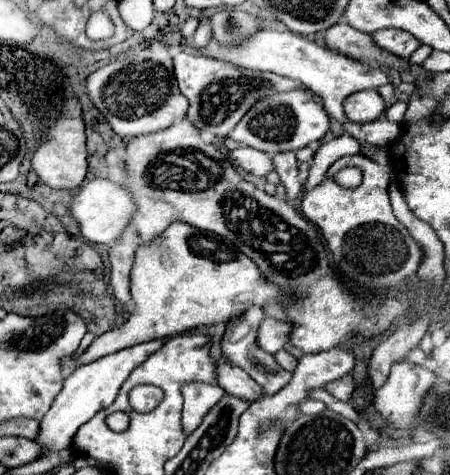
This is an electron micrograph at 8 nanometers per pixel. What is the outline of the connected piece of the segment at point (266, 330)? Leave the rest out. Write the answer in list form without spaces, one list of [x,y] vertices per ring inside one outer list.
[[[264,318],[260,324],[260,330],[256,332],[256,344],[264,348],[266,352],[274,354],[282,350],[282,346],[288,342],[288,332],[290,324],[288,322],[278,322],[274,318]]]

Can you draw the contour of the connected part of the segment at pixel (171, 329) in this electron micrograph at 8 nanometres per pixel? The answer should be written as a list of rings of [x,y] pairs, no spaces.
[[[174,222],[164,230],[164,234],[136,250],[130,292],[136,304],[132,316],[120,328],[98,336],[80,358],[64,356],[60,362],[62,370],[76,370],[78,366],[90,364],[132,344],[168,338],[198,326],[228,322],[252,304],[264,306],[266,302],[280,298],[280,290],[274,284],[268,284],[260,276],[256,264],[240,254],[232,242],[220,240],[218,234],[196,230],[184,222]]]

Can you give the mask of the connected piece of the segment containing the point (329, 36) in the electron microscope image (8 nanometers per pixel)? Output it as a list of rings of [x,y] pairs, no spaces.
[[[340,20],[336,26],[330,26],[324,32],[324,40],[326,40],[328,48],[338,50],[340,54],[346,54],[356,60],[374,60],[374,62],[378,62],[382,66],[390,66],[390,68],[406,66],[406,62],[402,58],[396,58],[396,56],[380,50],[372,42],[370,34],[348,26],[344,20]]]

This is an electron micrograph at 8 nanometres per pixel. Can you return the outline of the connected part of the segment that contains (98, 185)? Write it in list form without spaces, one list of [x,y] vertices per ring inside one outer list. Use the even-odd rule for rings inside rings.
[[[102,178],[90,180],[84,186],[80,186],[78,194],[72,198],[72,204],[68,208],[68,212],[80,226],[80,234],[90,244],[110,244],[112,240],[116,240],[120,232],[126,228],[134,210],[136,206],[132,202],[132,196],[120,184]]]

